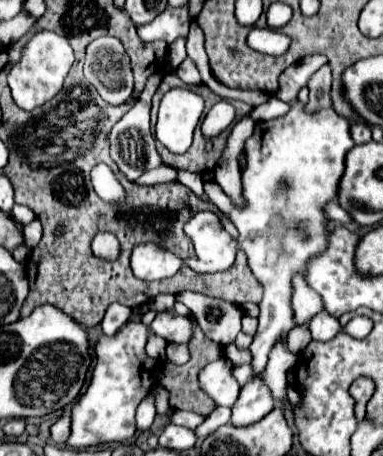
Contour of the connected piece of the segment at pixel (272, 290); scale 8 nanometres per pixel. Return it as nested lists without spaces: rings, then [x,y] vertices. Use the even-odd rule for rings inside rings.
[[[291,101],[291,109],[277,119],[271,121],[261,121],[255,125],[253,135],[245,141],[243,153],[245,153],[245,169],[243,169],[243,205],[237,207],[229,195],[221,189],[217,181],[205,181],[205,193],[209,201],[231,219],[231,223],[239,231],[239,247],[247,253],[249,267],[255,275],[255,279],[263,285],[263,301],[259,303],[261,315],[259,315],[259,327],[253,337],[253,343],[249,351],[253,353],[253,369],[255,369],[255,381],[245,385],[241,389],[241,395],[233,407],[233,417],[231,425],[233,427],[249,427],[261,421],[273,407],[275,401],[269,395],[269,389],[261,383],[261,371],[267,363],[267,357],[271,349],[281,341],[287,339],[289,331],[295,327],[293,321],[293,307],[291,307],[291,295],[293,295],[293,275],[307,275],[307,263],[321,255],[329,247],[329,229],[327,229],[327,215],[325,215],[325,205],[329,201],[337,199],[339,183],[345,173],[345,159],[335,159],[335,157],[345,157],[347,151],[355,145],[351,139],[350,123],[347,119],[341,119],[333,109],[321,109],[315,113],[307,113],[305,105],[301,101]]]

